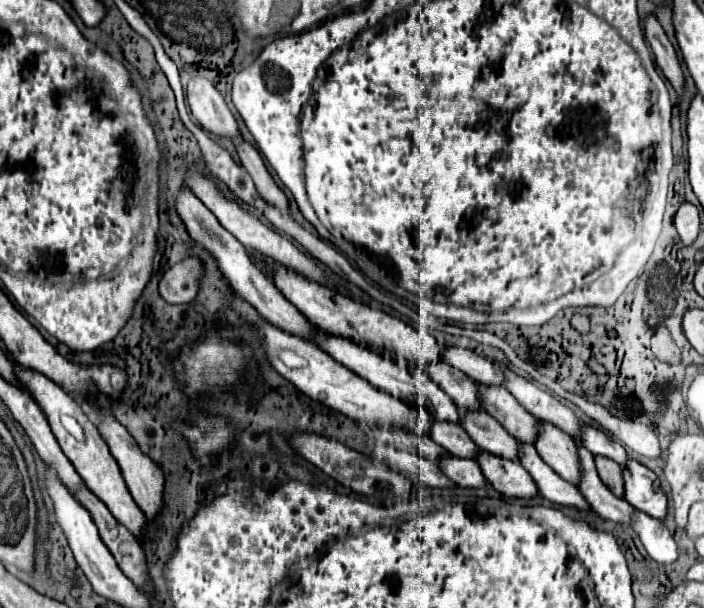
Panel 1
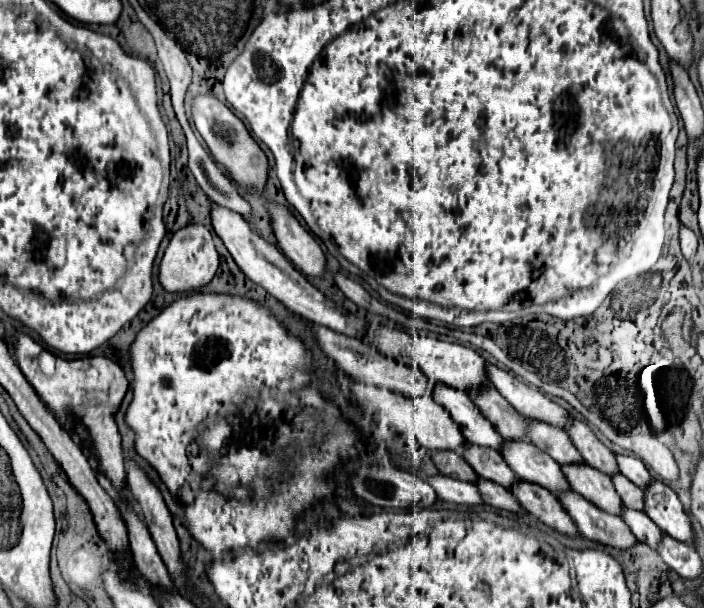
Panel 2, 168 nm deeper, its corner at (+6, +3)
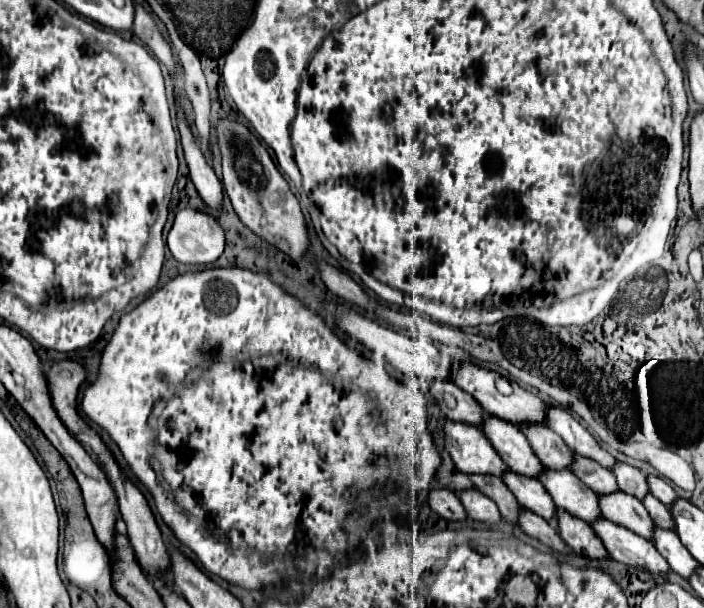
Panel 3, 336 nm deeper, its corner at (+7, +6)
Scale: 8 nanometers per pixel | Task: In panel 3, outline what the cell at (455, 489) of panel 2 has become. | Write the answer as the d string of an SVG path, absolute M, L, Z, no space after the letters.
M469 489L469 491L461 491L459 499L463 501L467 513L471 519L481 521L481 523L499 523L501 521L501 513L495 505L495 501L491 501L487 495L483 495L477 489Z

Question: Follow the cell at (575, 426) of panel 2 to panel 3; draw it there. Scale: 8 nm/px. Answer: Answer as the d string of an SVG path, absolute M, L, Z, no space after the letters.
M617 463L617 467L613 469L619 489L625 491L627 495L633 495L637 499L643 499L649 493L649 485L647 485L647 477L643 471L627 465L627 463Z

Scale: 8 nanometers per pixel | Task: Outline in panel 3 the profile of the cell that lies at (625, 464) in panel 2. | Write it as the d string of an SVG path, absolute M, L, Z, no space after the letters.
M647 477L649 479L649 489L651 489L651 493L661 501L661 503L665 503L667 507L669 505L673 505L675 501L677 501L677 493L675 493L675 489L669 485L669 483L665 483L663 479L659 479L659 477Z

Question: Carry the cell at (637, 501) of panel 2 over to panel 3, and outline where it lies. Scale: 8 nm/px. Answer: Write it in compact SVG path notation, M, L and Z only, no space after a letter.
M647 495L643 499L643 505L647 507L647 511L651 513L651 519L655 521L657 527L661 529L669 529L669 531L675 531L675 521L673 521L673 515L669 511L667 505L663 505L659 499L655 499L653 495Z

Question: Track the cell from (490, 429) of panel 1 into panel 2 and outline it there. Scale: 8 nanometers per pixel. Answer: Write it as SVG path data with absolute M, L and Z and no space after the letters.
M504 440L500 454L504 462L526 482L536 482L550 492L568 490L568 482L564 480L560 466L536 446L524 440Z

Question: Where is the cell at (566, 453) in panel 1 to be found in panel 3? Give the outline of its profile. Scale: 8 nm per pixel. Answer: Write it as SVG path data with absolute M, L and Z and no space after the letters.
M617 491L611 495L601 495L599 501L603 505L603 515L609 521L645 537L647 541L653 541L655 523L651 521L651 515L647 513L645 505L639 499L623 491Z

